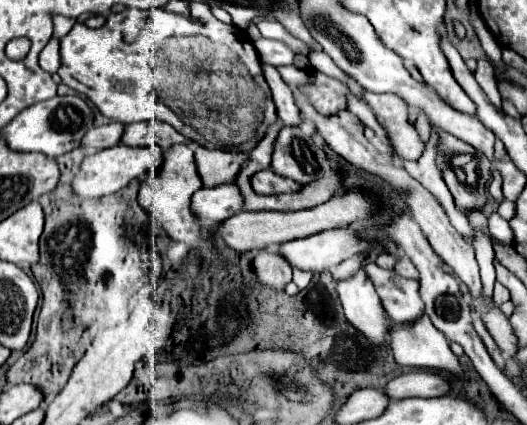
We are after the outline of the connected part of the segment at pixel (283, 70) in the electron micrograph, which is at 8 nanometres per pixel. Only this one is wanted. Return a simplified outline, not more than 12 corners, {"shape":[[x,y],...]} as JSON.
{"shape":[[294,65],[277,69],[286,83],[302,85],[307,72]]}

